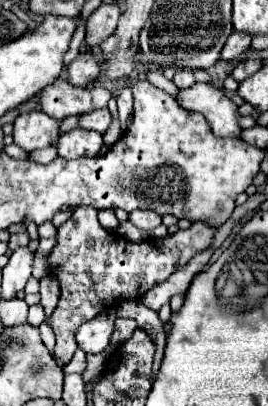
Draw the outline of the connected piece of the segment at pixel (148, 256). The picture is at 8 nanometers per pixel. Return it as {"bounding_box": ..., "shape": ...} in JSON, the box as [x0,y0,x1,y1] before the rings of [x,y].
{"bounding_box":[46,207,214,363],"shape":[[[76,207],[72,217],[58,227],[58,243],[48,255],[50,273],[58,279],[58,285],[60,285],[58,307],[46,319],[48,325],[54,331],[54,335],[56,335],[54,353],[64,363],[68,363],[72,359],[76,347],[78,347],[75,339],[76,331],[84,321],[94,319],[98,313],[112,307],[112,303],[140,299],[152,285],[166,281],[178,267],[184,267],[196,253],[208,249],[208,245],[212,243],[212,237],[214,237],[212,227],[208,227],[204,223],[192,223],[190,229],[184,229],[184,231],[178,229],[174,235],[166,235],[162,239],[146,239],[146,241],[140,241],[140,243],[132,243],[132,241],[124,241],[124,237],[120,237],[118,233],[106,231],[98,223],[98,211],[94,207]]]}

